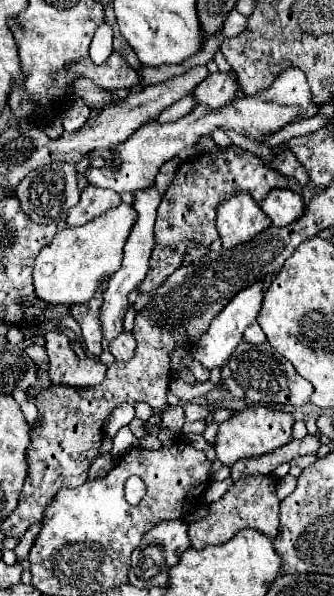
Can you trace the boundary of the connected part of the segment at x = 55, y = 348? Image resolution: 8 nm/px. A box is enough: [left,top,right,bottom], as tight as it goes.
[46,330,106,388]

